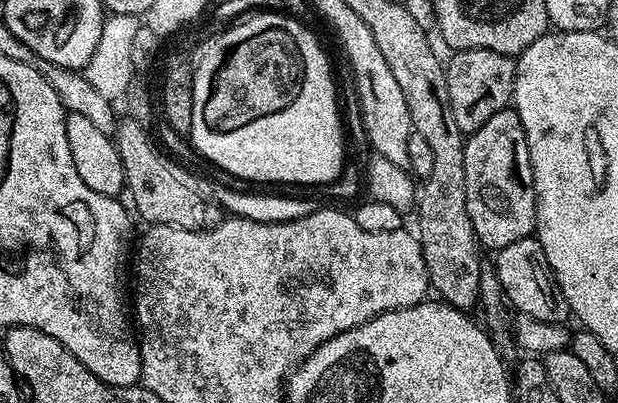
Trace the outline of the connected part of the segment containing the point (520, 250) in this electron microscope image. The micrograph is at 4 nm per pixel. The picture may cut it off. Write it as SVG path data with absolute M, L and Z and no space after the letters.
M536 235L519 238L519 242L511 242L511 246L496 249L495 256L495 271L504 299L512 306L514 304L520 315L552 324L565 324L570 319L571 313L561 293L559 282L547 262L547 254L543 254L543 246Z

